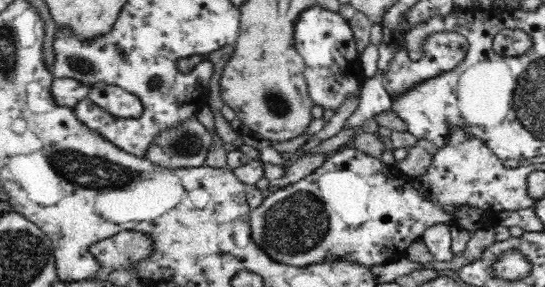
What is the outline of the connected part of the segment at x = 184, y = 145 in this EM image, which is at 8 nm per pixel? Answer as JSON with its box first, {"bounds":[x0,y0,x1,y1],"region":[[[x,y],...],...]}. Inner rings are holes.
{"bounds":[145,115,211,169],"region":[[[195,115],[177,127],[160,131],[145,157],[166,169],[202,167],[211,143],[211,132]]]}

